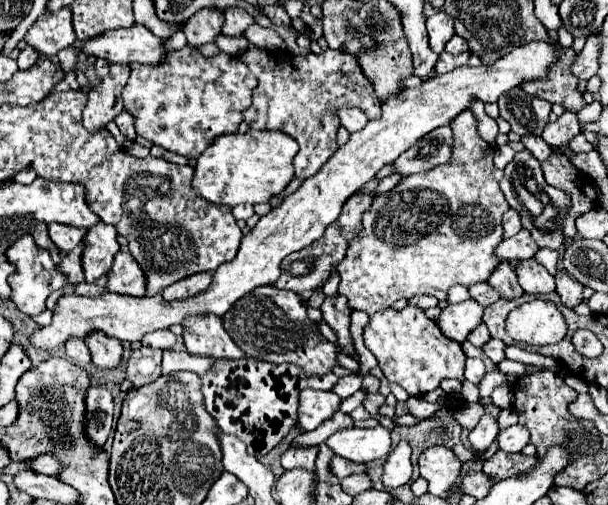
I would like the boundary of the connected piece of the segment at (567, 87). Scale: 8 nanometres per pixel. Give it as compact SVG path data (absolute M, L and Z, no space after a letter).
M560 45L558 49L560 49L558 61L548 69L550 71L548 77L538 79L538 81L526 81L520 85L520 89L524 89L526 93L534 97L546 99L550 103L560 103L568 111L578 113L588 103L584 101L584 95L578 91L578 77L570 73L570 67L576 59L576 51L560 47Z

